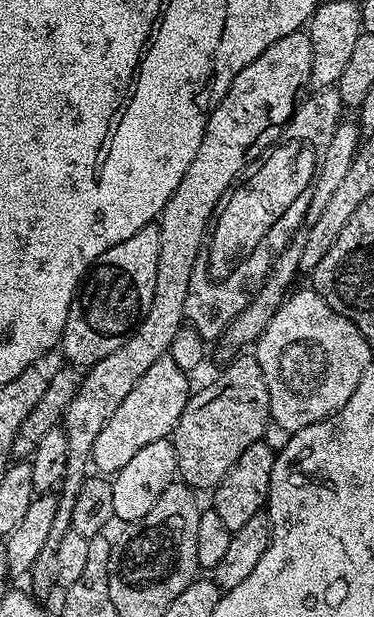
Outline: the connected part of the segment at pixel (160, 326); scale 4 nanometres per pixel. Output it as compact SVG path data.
M305 30L293 31L288 33L288 37L280 37L280 41L268 45L268 49L264 49L264 53L256 57L256 61L244 65L244 69L236 73L225 97L211 110L210 119L206 122L204 129L204 137L200 141L200 149L196 157L192 157L192 165L188 165L184 177L180 177L180 185L176 185L172 197L168 197L161 216L157 220L160 253L156 265L156 293L152 297L152 305L135 327L133 335L124 341L124 345L108 353L108 357L104 357L99 363L92 364L82 375L82 384L78 386L78 392L64 414L64 430L68 437L70 452L66 476L62 478L60 490L65 495L70 495L70 499L76 499L80 493L80 485L88 478L92 445L96 445L96 436L100 434L100 429L104 429L108 417L112 417L112 413L120 409L120 401L124 401L124 397L132 393L136 381L140 381L140 377L144 377L144 373L148 373L148 369L152 369L152 365L156 365L156 361L160 361L160 357L164 357L169 352L172 337L176 337L178 330L183 327L184 297L188 297L188 281L192 281L192 265L196 265L196 253L200 253L200 245L208 234L208 224L213 220L224 196L235 186L239 176L245 172L246 164L251 159L260 158L282 138L282 131L296 110L294 98L298 94L299 96L303 94L302 86L305 88L309 84L311 73L312 41L310 36Z

